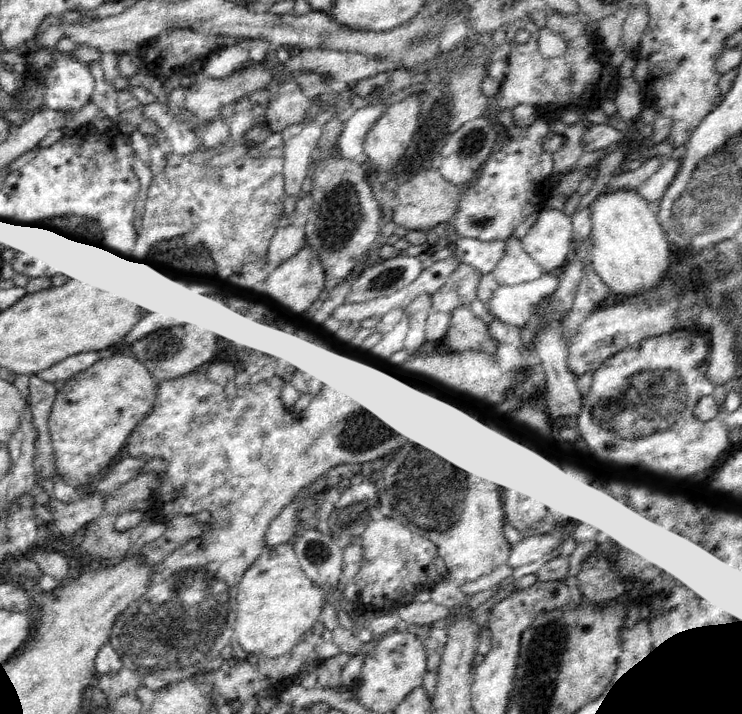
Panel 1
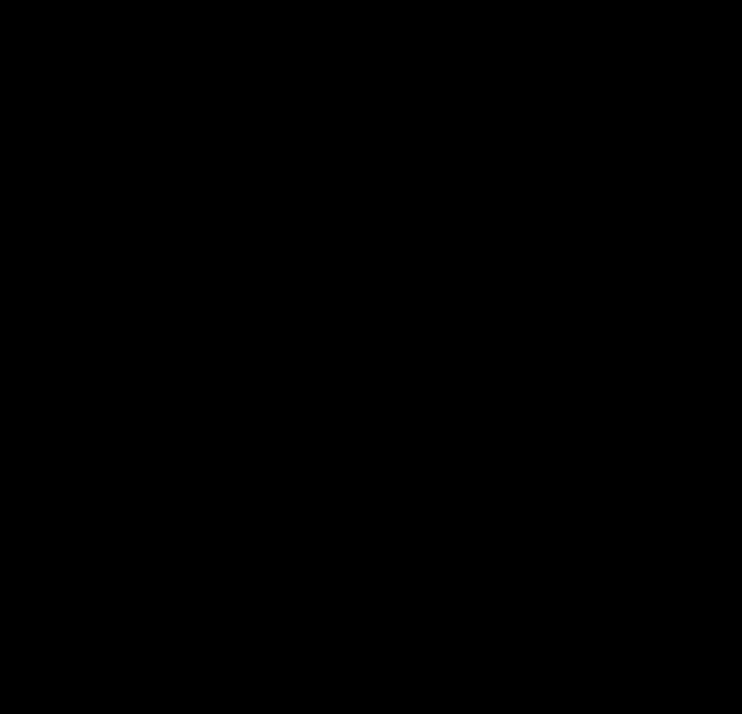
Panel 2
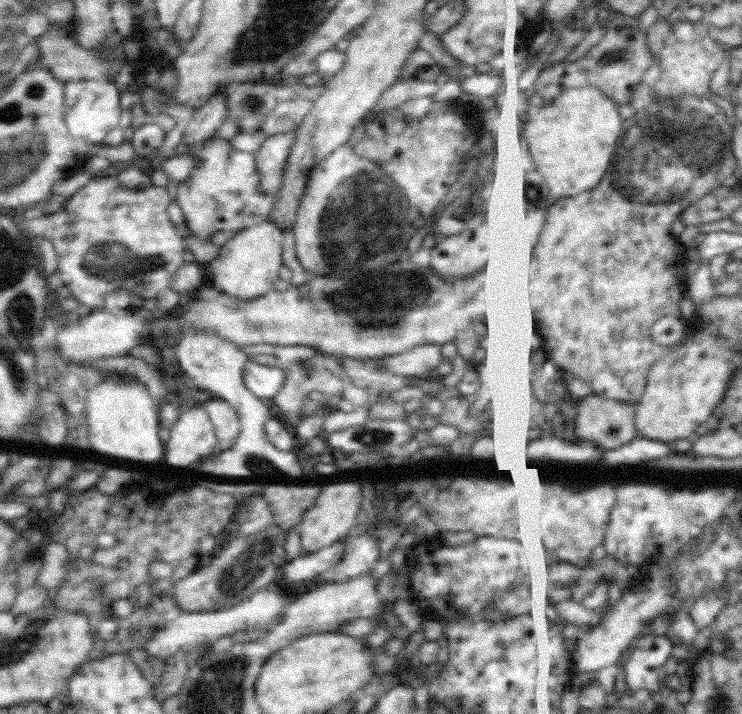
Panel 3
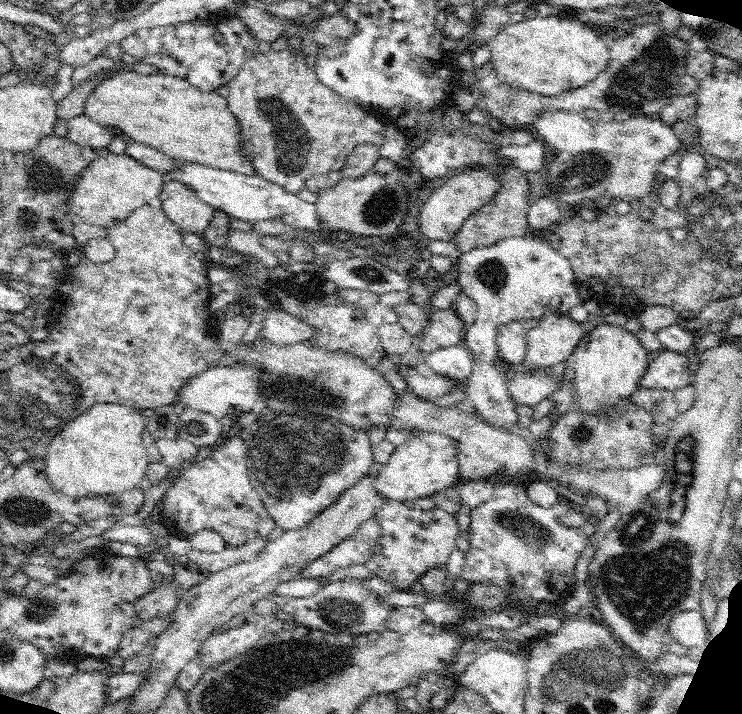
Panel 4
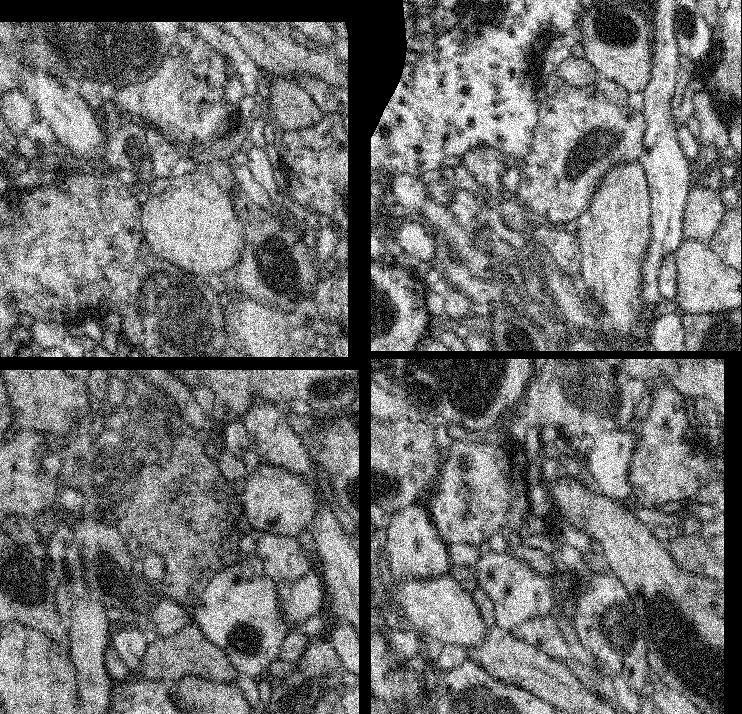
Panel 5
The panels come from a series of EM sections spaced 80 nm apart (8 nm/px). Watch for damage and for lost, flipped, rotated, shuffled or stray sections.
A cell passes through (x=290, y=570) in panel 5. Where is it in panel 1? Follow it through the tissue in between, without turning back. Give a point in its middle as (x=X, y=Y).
(x=548, y=241)

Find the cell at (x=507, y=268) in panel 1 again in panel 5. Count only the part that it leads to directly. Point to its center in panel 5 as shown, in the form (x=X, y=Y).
(x=299, y=600)

